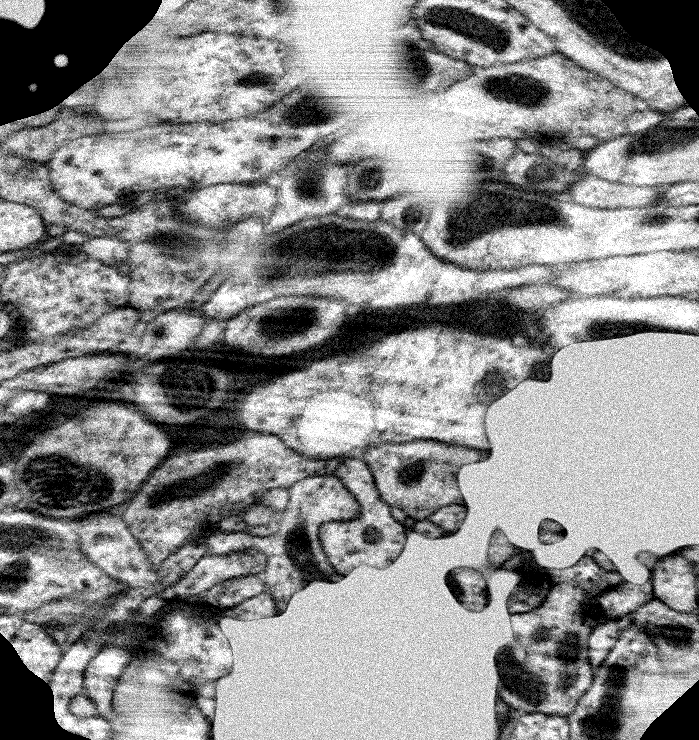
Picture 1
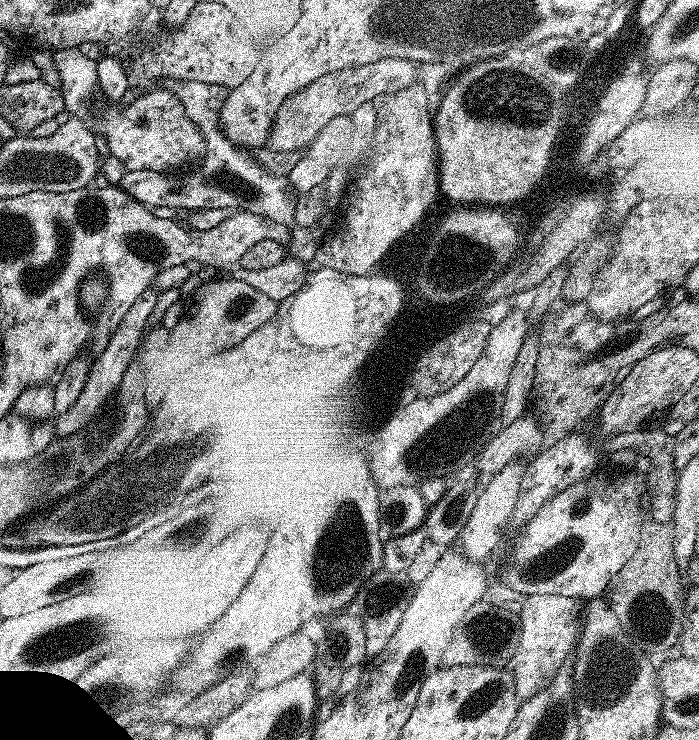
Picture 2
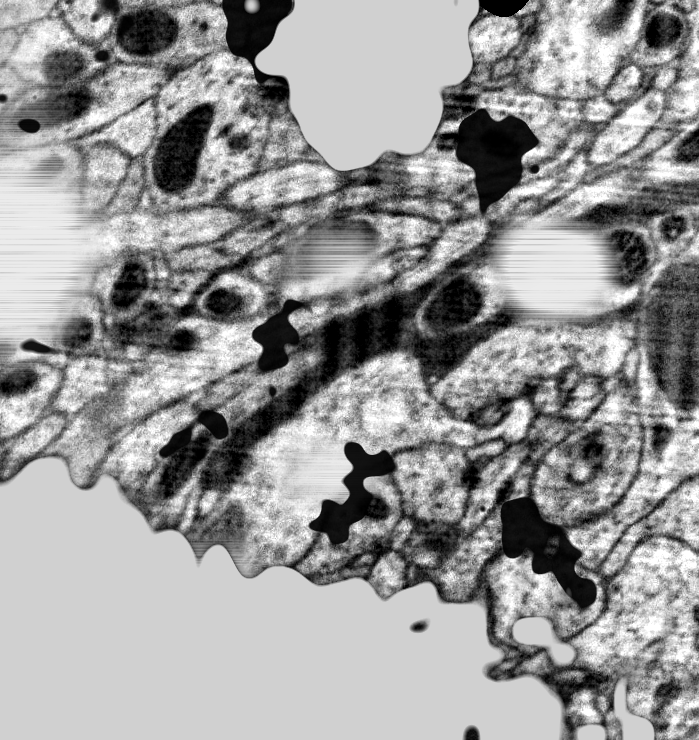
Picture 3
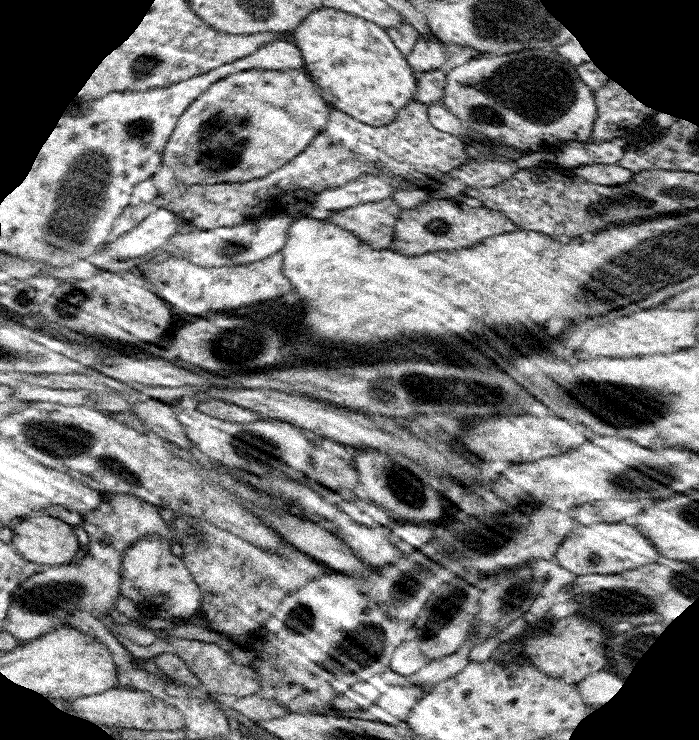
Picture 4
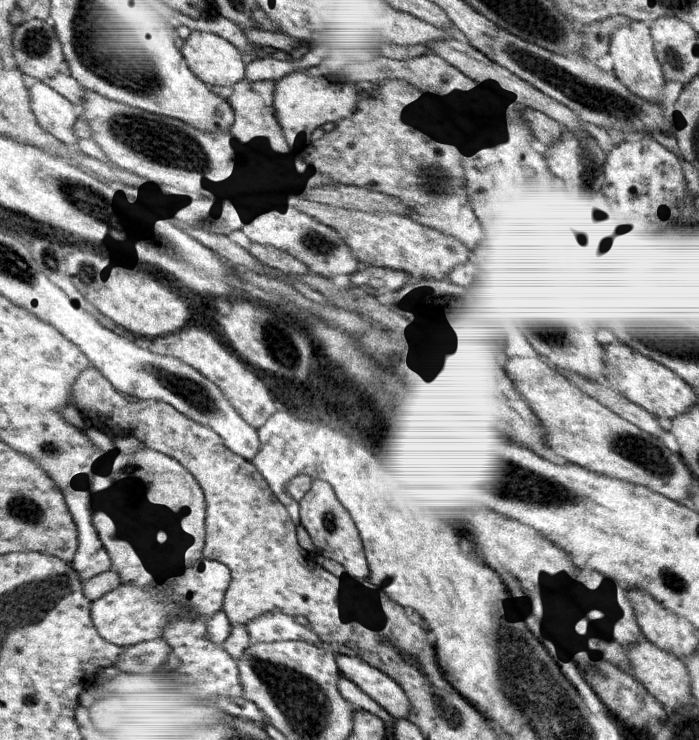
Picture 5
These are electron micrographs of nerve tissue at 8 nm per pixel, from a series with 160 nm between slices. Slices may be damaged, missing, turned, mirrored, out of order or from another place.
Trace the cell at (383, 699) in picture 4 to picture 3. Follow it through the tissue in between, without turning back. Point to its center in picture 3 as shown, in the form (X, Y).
(107, 166)

